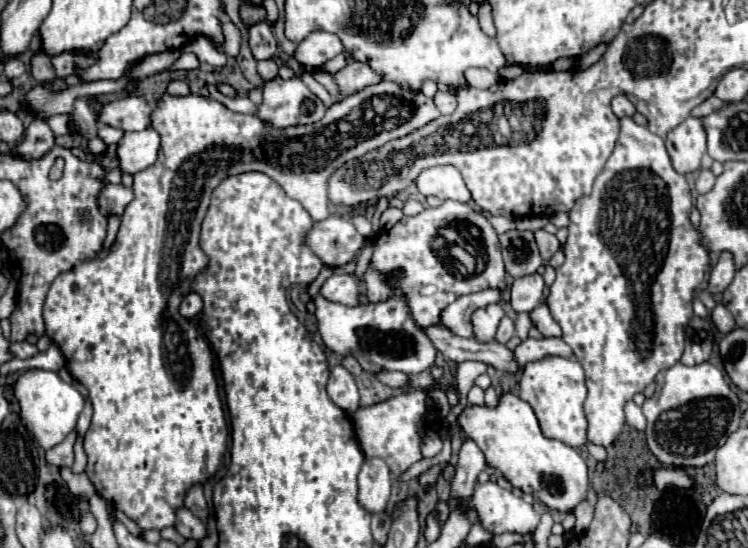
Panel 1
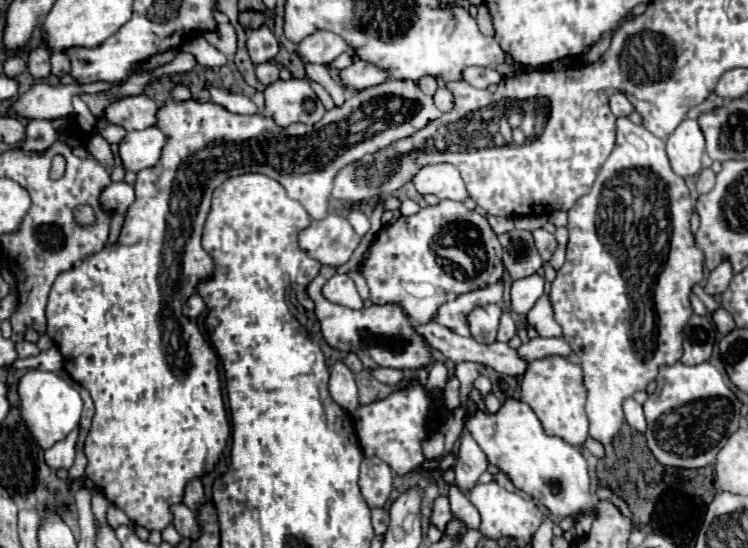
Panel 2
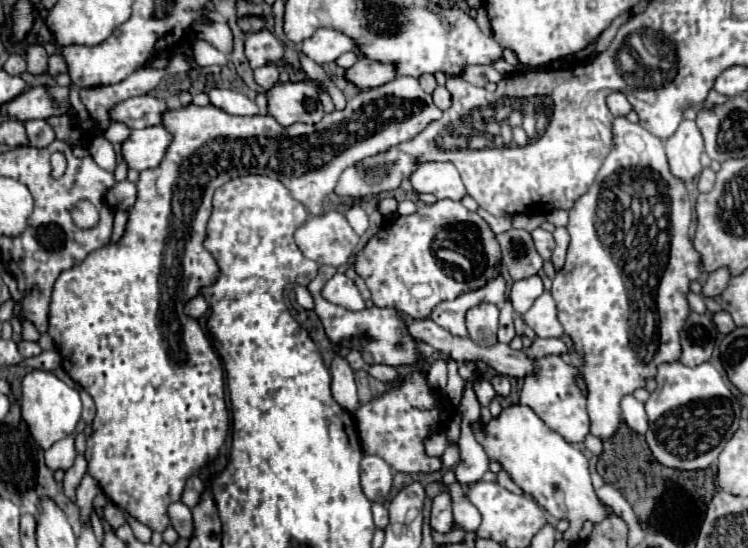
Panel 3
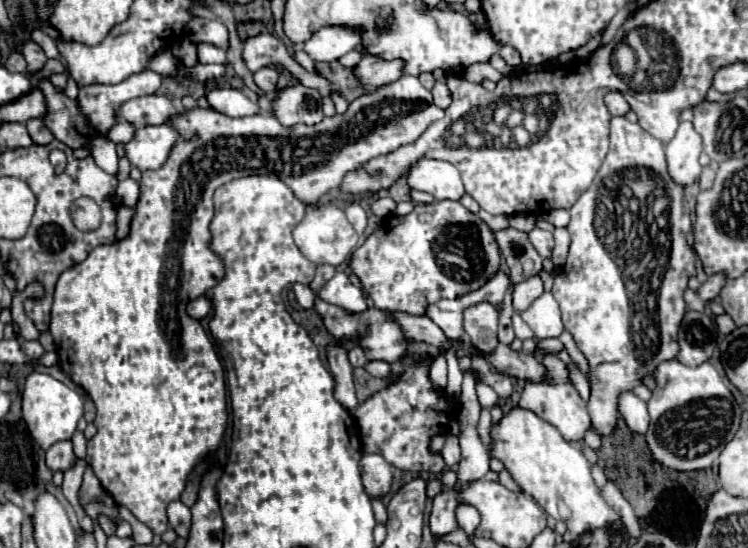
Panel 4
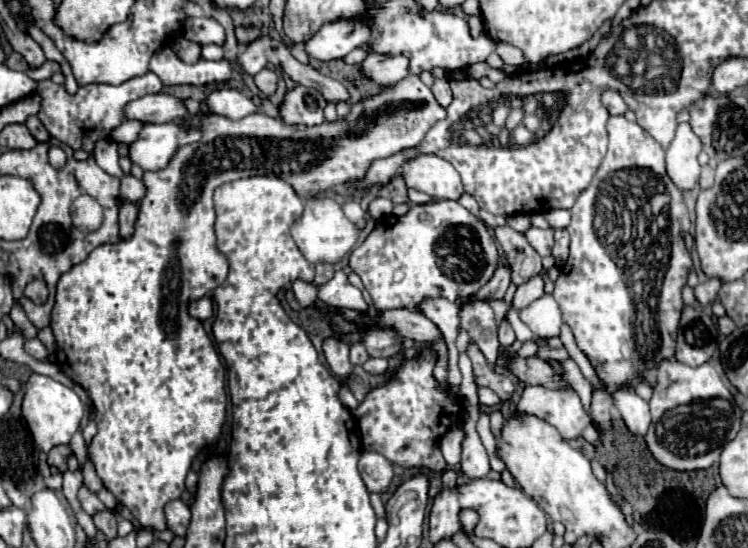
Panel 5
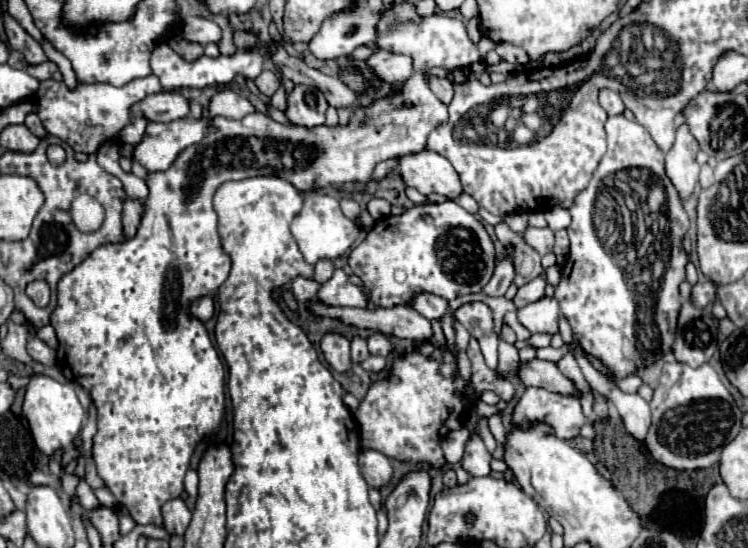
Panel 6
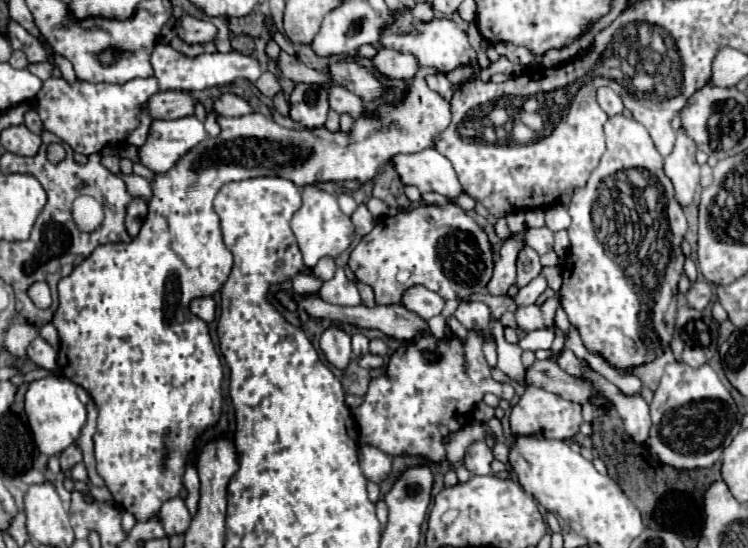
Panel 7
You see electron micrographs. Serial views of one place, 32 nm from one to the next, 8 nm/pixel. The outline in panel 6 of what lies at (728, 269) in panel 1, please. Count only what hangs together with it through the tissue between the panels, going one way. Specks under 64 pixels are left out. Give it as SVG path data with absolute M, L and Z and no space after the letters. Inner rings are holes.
M712 280L708 282L698 282L694 288L692 288L692 304L696 308L704 308L708 302L712 302L716 298L716 288L718 284L714 284Z

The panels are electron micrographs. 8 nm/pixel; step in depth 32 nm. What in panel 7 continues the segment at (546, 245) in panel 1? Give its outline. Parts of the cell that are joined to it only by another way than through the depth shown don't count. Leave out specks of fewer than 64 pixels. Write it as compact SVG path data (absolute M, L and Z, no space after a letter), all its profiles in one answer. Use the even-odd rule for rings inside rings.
M526 228L524 232L524 240L530 248L534 248L540 256L552 250L554 244L554 232L550 228Z

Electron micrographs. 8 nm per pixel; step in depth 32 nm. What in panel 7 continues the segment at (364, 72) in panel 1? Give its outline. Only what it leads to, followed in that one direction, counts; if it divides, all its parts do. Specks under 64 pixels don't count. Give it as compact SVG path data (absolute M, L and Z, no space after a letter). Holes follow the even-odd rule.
M380 48L378 54L372 58L372 64L388 80L410 80L418 70L414 56L400 54L388 48Z

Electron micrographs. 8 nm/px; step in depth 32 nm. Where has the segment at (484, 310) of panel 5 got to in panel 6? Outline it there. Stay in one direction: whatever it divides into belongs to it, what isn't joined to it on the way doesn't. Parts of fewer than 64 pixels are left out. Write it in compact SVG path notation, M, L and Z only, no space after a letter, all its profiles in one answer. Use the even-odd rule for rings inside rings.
M470 302L456 310L458 322L470 332L472 338L480 342L480 350L486 358L488 368L498 366L498 334L494 332L492 310L484 302Z

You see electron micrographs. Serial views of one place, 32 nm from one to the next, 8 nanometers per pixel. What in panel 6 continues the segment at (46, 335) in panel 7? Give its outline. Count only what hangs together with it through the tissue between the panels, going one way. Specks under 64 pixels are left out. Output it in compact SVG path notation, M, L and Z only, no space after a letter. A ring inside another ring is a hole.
M44 326L44 328L40 328L40 330L36 332L36 336L38 336L40 340L44 340L52 350L58 346L58 340L56 340L56 334L54 334L54 328L52 328L52 326Z

